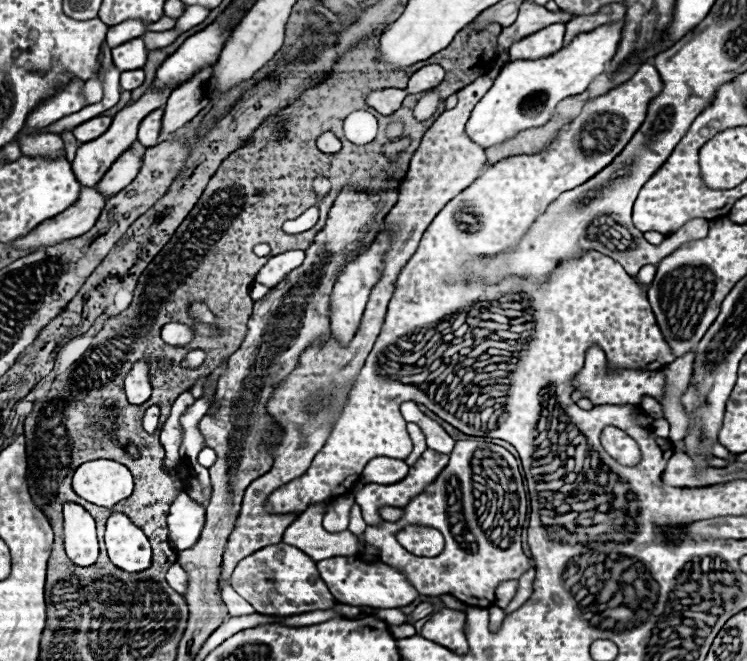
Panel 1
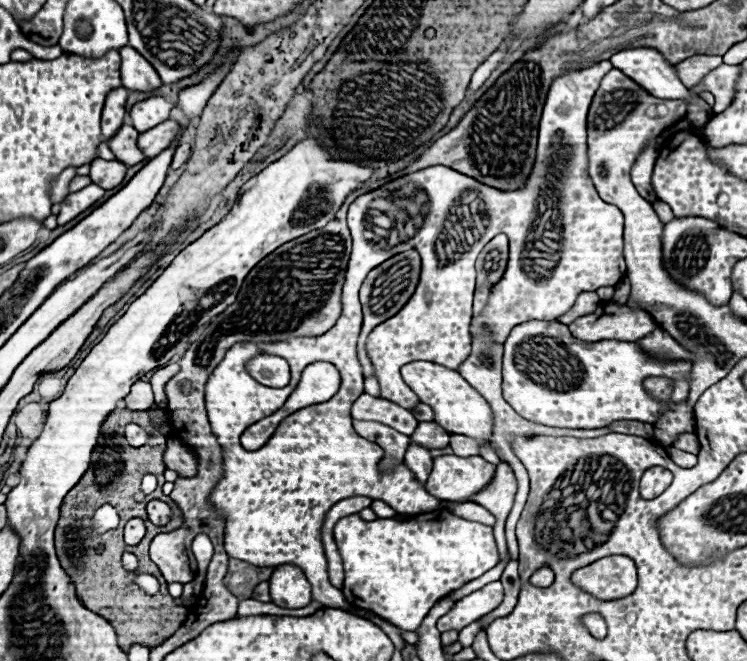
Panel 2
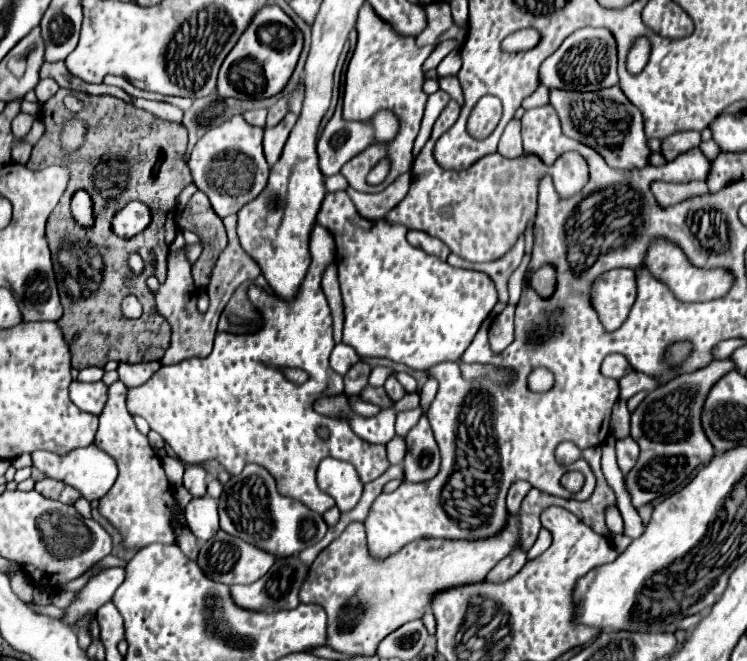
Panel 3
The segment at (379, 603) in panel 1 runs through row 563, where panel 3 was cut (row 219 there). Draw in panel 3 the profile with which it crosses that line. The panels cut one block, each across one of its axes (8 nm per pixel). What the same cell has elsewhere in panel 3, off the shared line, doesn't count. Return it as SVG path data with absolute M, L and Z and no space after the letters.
M334 192L334 194L326 194L324 202L322 202L322 208L318 212L318 224L328 228L336 240L336 264L338 264L338 280L340 280L340 290L342 290L342 300L344 300L344 314L346 314L346 320L344 320L344 344L352 346L358 356L362 358L388 358L388 360L394 360L394 362L402 362L406 364L408 368L412 370L430 370L432 366L440 364L440 362L448 362L448 360L458 360L462 356L462 352L470 346L472 338L476 336L480 324L484 322L484 318L488 318L488 314L492 312L492 308L496 306L498 302L498 292L496 292L496 286L494 282L484 274L484 272L474 272L474 270L464 270L464 268L454 268L450 266L448 262L436 258L436 256L430 256L414 246L410 246L406 242L406 228L404 226L392 226L384 220L366 220L362 218L352 200L348 198L346 192Z

